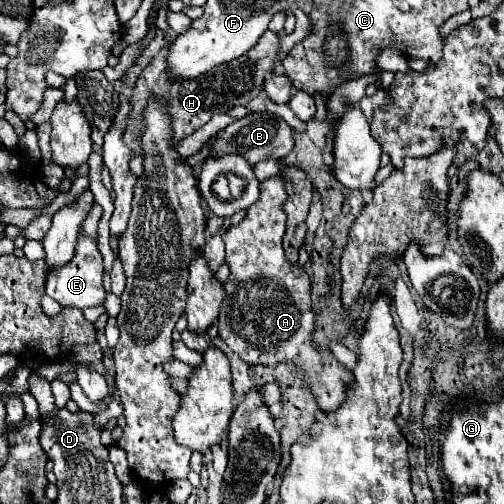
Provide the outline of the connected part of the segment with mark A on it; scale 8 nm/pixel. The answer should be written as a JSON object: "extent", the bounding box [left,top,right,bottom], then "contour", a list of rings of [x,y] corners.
{"extent":[219,175,353,411],"contour":[[[281,175],[265,179],[259,189],[259,201],[247,209],[245,219],[223,235],[231,275],[225,281],[227,295],[221,303],[219,335],[229,349],[249,365],[273,367],[277,363],[291,363],[317,405],[323,411],[337,409],[341,401],[345,401],[345,389],[353,375],[329,349],[321,349],[313,339],[315,313],[311,309],[311,277],[305,273],[305,267],[285,259],[281,245],[287,221],[281,209],[287,199]]]}

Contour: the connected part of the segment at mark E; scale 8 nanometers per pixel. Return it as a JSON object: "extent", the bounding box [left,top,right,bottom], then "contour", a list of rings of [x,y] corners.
{"extent":[47,235,105,307],"contour":[[[79,235],[77,247],[75,247],[75,257],[71,263],[67,263],[61,269],[55,269],[47,275],[47,295],[53,297],[59,305],[63,307],[95,307],[101,305],[105,299],[105,289],[103,289],[103,257],[95,245],[93,239]]]}

